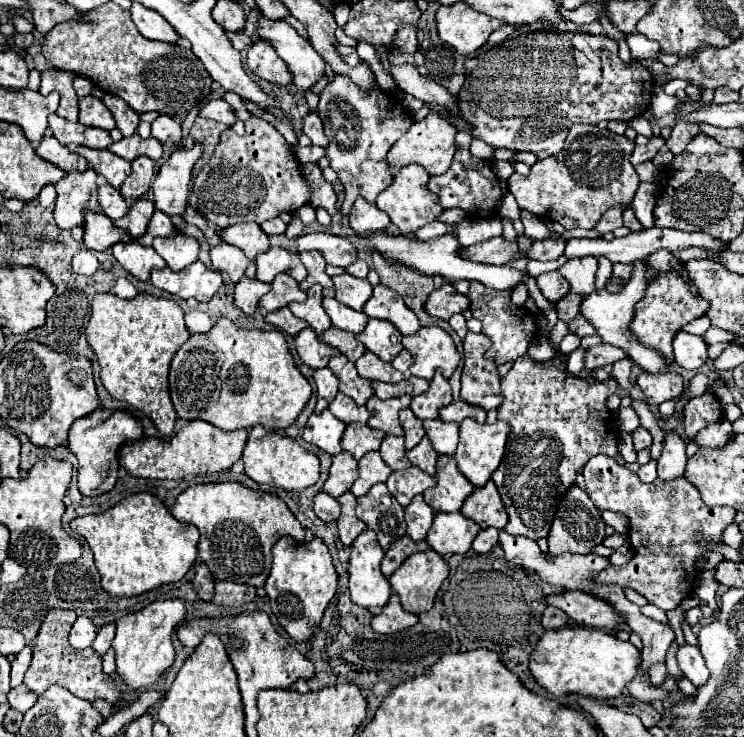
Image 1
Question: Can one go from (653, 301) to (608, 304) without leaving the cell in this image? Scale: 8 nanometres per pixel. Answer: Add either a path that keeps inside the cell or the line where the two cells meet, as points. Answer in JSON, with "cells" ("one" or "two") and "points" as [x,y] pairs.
{"cells":"two","points":[[648,281],[644,297],[635,305],[634,313],[628,326],[631,333],[636,335],[636,338],[645,347],[658,351],[663,356],[667,365]]}

